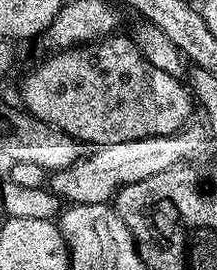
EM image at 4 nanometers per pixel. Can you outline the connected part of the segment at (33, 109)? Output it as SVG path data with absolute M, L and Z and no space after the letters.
M110 37L45 57L22 81L20 106L36 119L58 127L85 145L135 141L156 135L173 135L180 131L190 122L189 114L193 107L195 111L195 103L186 84L181 79L163 73L163 69L155 69L155 65L143 58L128 38L117 38Z

